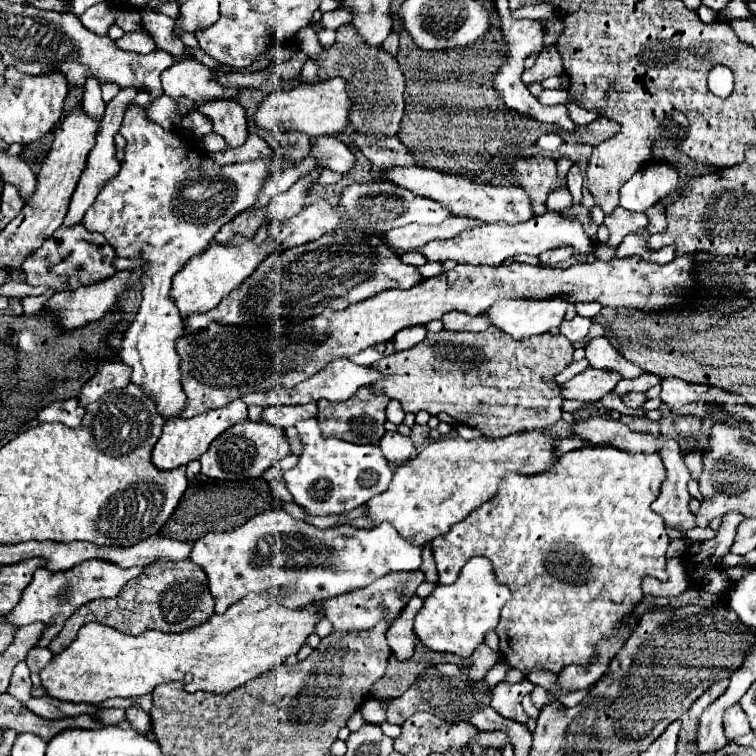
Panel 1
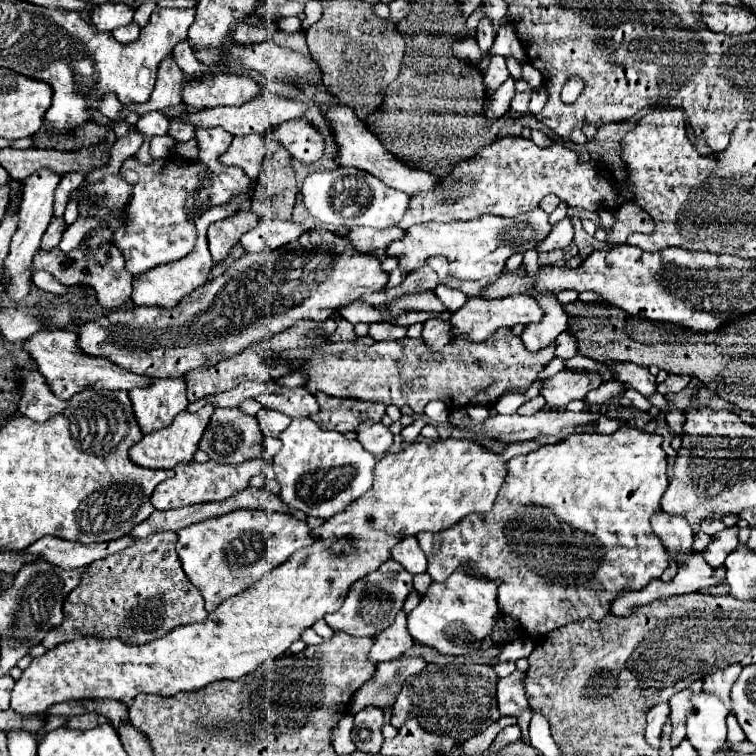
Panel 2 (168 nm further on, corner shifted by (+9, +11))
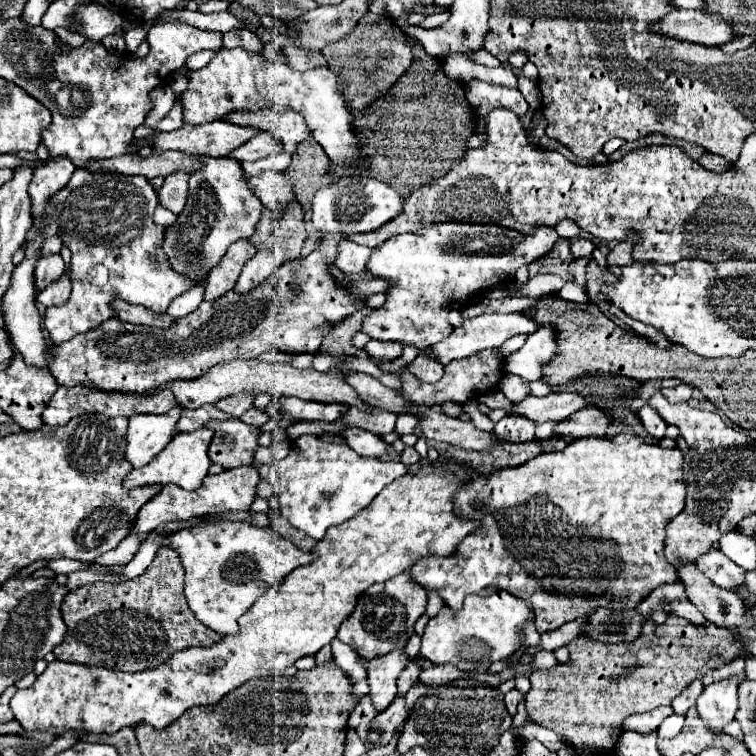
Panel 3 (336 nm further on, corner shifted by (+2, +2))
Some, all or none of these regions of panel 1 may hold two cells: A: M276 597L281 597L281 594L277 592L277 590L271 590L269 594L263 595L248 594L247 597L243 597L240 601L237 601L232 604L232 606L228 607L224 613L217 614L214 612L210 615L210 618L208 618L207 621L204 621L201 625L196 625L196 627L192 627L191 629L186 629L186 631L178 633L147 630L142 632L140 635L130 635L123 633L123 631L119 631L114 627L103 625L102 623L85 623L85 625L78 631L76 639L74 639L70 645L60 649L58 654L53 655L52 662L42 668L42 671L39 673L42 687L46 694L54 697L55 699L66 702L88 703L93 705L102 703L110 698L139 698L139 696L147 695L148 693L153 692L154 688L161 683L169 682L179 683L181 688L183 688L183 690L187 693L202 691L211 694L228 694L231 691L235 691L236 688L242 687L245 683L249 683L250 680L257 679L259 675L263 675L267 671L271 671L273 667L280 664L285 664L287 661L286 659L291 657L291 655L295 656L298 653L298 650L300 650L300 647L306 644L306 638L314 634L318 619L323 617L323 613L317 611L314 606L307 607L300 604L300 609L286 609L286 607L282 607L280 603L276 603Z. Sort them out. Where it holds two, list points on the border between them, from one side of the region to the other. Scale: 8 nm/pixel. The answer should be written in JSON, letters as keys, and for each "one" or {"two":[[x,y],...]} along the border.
{"A":"one"}

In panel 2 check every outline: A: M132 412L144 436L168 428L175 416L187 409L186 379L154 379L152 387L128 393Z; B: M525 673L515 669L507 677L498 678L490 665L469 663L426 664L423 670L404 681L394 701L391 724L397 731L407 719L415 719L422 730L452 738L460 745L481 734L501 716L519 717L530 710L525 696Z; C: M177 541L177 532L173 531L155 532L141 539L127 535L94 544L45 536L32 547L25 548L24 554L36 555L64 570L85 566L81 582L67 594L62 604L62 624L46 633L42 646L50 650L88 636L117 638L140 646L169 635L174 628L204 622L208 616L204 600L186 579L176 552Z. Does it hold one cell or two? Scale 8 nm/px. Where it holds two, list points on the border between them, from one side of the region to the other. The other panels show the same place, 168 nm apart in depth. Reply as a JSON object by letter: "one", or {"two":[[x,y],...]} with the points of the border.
{"A":"one","B":{"two":[[498,678],[495,686],[495,698],[497,709],[502,715]]},"C":{"two":[[134,539],[119,551],[99,559],[94,559],[85,567]]}}

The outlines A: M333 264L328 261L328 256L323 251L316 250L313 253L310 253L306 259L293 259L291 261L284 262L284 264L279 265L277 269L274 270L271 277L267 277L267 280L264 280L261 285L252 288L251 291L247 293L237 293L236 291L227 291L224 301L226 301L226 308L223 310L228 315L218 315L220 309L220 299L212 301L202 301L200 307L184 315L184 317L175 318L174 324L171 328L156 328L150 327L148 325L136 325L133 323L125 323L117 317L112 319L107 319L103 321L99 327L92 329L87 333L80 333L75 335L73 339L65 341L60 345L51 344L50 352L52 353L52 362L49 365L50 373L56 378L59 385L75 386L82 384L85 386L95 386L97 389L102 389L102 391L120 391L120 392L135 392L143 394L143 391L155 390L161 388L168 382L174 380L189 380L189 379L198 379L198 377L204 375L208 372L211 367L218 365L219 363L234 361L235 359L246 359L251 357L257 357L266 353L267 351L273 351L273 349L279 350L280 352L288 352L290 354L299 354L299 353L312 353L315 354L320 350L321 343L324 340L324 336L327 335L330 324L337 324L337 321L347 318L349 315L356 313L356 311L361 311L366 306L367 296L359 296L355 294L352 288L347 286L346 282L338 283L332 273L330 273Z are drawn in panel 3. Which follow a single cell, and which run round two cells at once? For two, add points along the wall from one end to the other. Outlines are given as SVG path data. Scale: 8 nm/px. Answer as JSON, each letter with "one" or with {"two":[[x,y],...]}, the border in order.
{"A":"one"}

